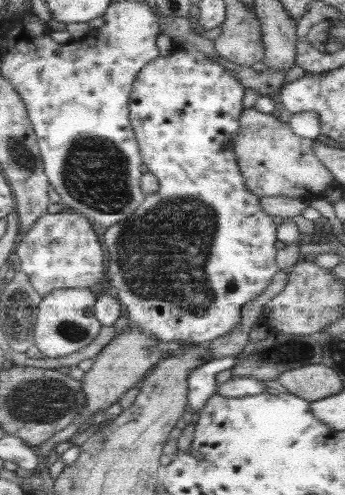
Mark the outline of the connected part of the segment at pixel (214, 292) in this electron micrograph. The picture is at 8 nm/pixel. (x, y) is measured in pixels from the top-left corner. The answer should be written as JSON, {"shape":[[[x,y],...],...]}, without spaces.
{"shape":[[[187,46],[187,49],[183,50],[172,49],[169,54],[165,54],[165,57],[159,55],[145,65],[133,81],[129,98],[129,121],[139,143],[142,164],[147,165],[149,173],[158,179],[160,188],[153,195],[148,195],[134,214],[122,222],[117,222],[105,232],[103,242],[109,251],[109,270],[107,270],[108,277],[104,280],[117,289],[118,302],[123,309],[127,310],[131,324],[139,325],[145,331],[155,335],[162,344],[170,347],[187,342],[191,344],[211,342],[215,338],[231,333],[241,321],[242,307],[260,296],[278,271],[275,260],[278,250],[274,248],[278,226],[274,218],[261,209],[260,198],[245,187],[245,180],[238,168],[233,148],[233,140],[239,132],[239,118],[244,111],[243,96],[245,96],[245,86],[239,83],[239,79],[235,78],[231,71],[192,46]]]}

